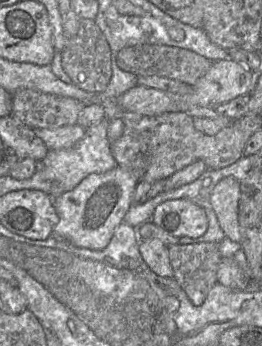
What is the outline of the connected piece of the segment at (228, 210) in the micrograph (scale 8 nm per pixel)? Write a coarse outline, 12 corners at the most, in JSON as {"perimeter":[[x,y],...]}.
{"perimeter":[[220,180],[210,203],[225,237],[242,240],[241,183]]}

